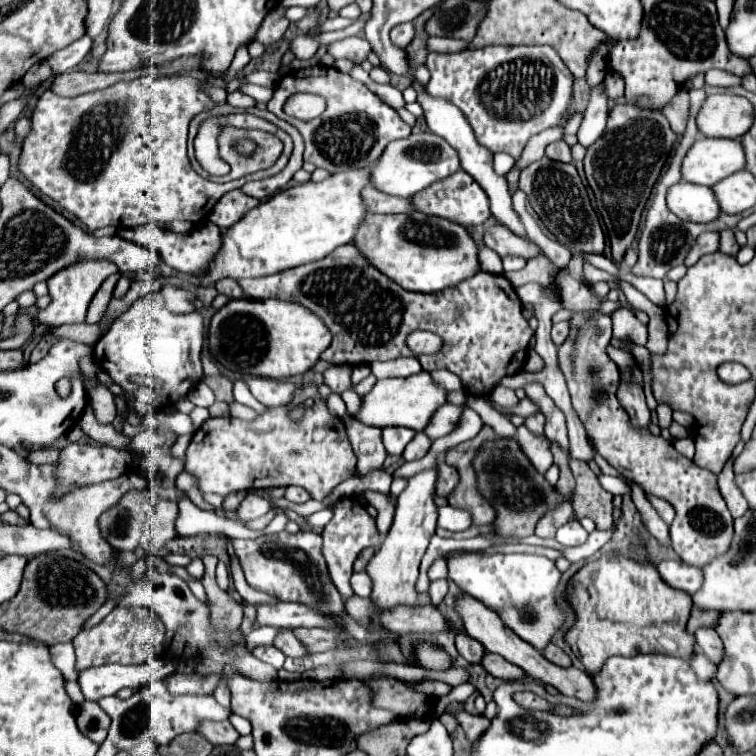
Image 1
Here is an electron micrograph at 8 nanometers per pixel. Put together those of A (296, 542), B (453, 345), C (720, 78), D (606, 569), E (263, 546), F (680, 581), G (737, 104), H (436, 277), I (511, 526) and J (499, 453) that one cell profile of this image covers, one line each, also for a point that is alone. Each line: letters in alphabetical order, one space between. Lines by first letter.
A E
B
C
D
F
G
H
I J

